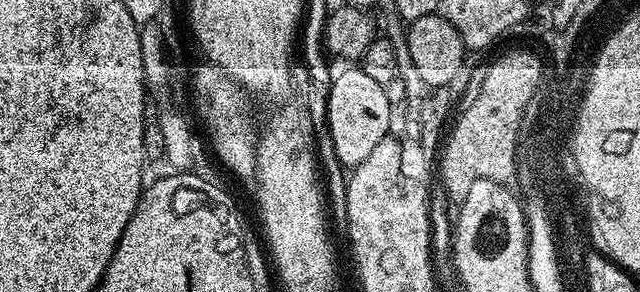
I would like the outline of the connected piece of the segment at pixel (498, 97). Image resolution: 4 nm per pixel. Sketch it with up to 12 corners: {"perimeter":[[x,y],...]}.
{"perimeter":[[530,50],[473,67],[441,189],[518,186],[517,134],[544,82]]}

